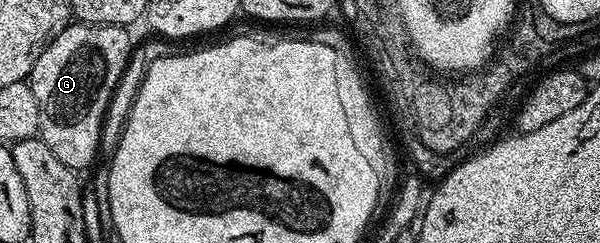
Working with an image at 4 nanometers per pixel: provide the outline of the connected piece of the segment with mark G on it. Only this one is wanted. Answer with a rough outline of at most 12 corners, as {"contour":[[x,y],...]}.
{"contour":[[60,27],[33,66],[39,136],[90,169],[133,45]]}

